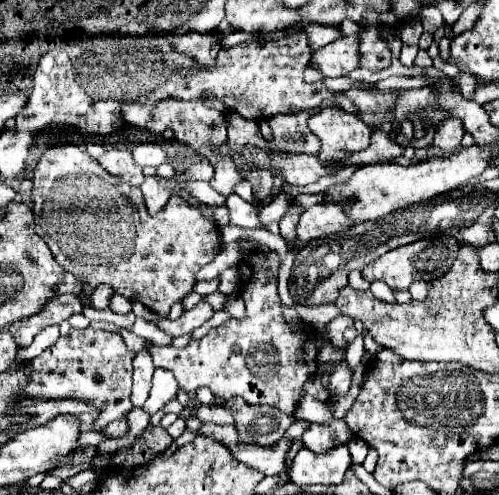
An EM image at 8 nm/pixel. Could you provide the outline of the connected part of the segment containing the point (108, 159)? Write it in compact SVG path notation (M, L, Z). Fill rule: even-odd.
M107 150L101 156L101 164L115 176L131 176L135 170L139 170L137 162L133 160L131 152L119 152L119 150Z

